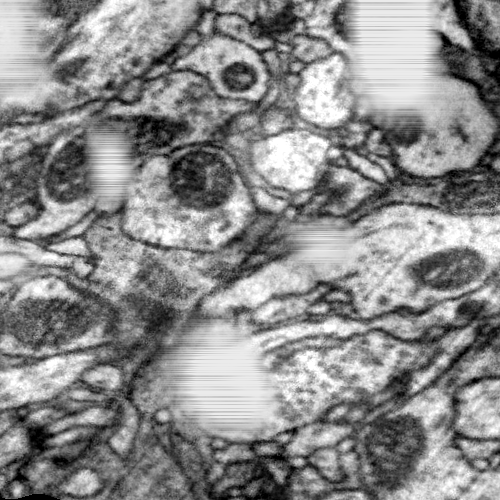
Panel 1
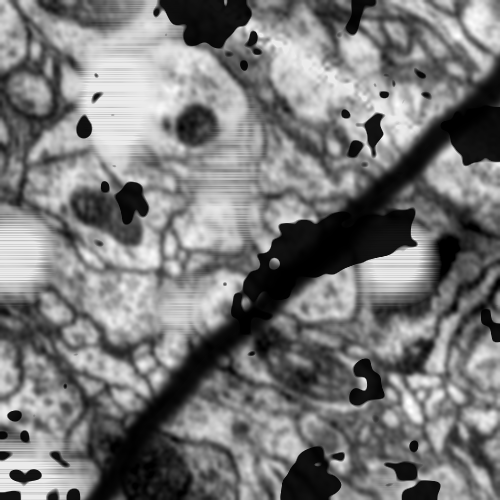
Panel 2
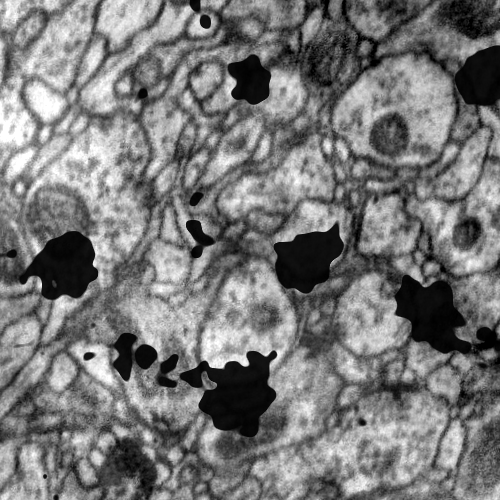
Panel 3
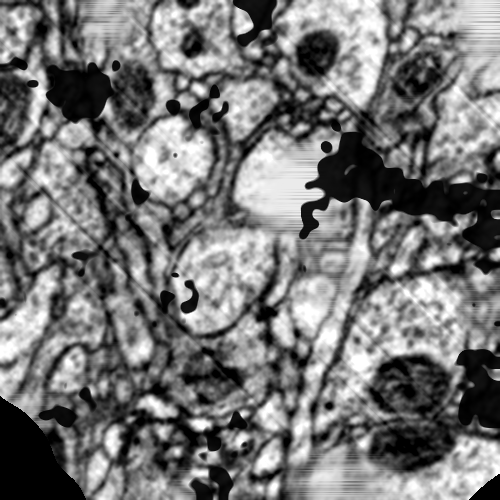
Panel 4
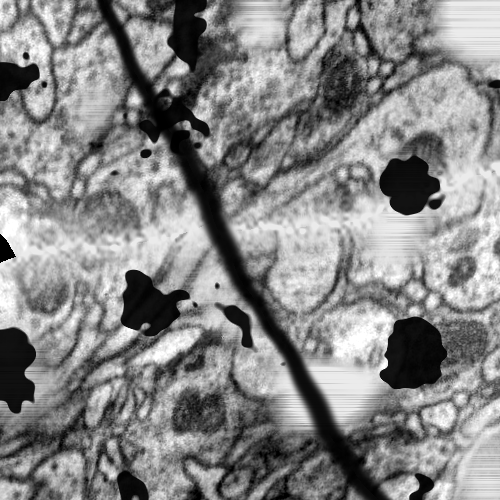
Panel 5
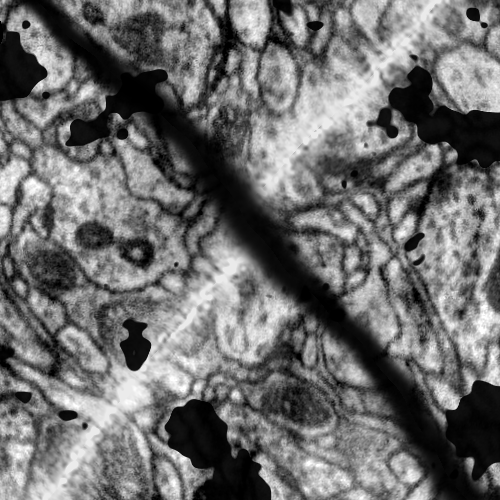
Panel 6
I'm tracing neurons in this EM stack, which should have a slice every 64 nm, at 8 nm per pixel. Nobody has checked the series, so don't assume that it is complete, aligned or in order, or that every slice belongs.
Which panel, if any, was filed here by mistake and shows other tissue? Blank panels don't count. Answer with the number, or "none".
none

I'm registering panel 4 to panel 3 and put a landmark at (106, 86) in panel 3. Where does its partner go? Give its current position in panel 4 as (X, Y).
(499, 278)

